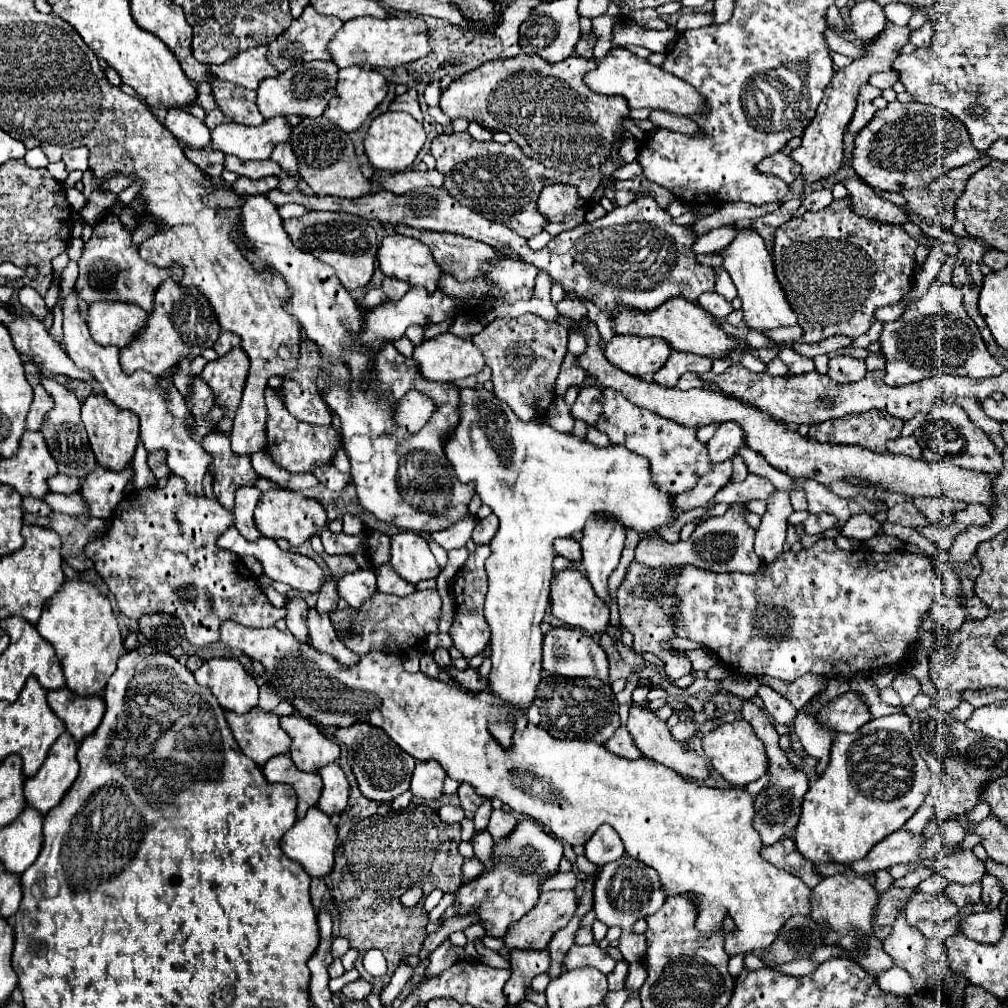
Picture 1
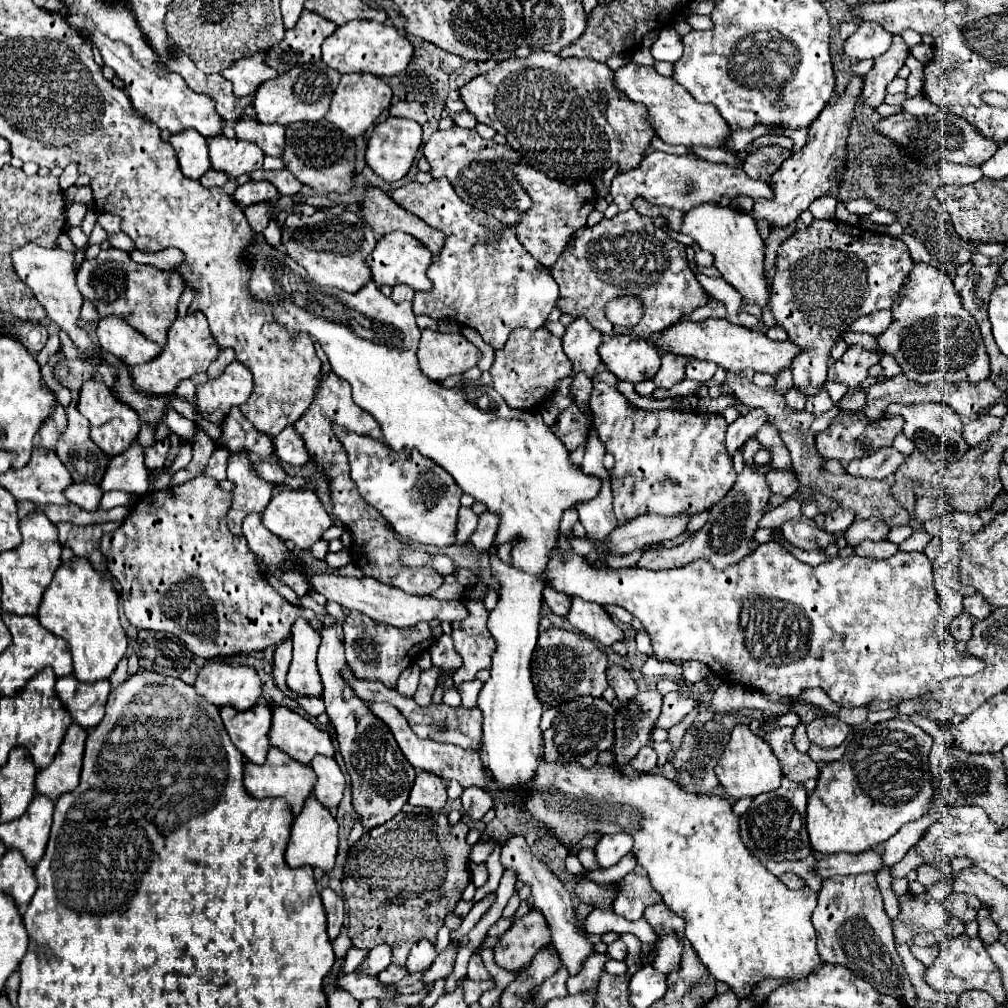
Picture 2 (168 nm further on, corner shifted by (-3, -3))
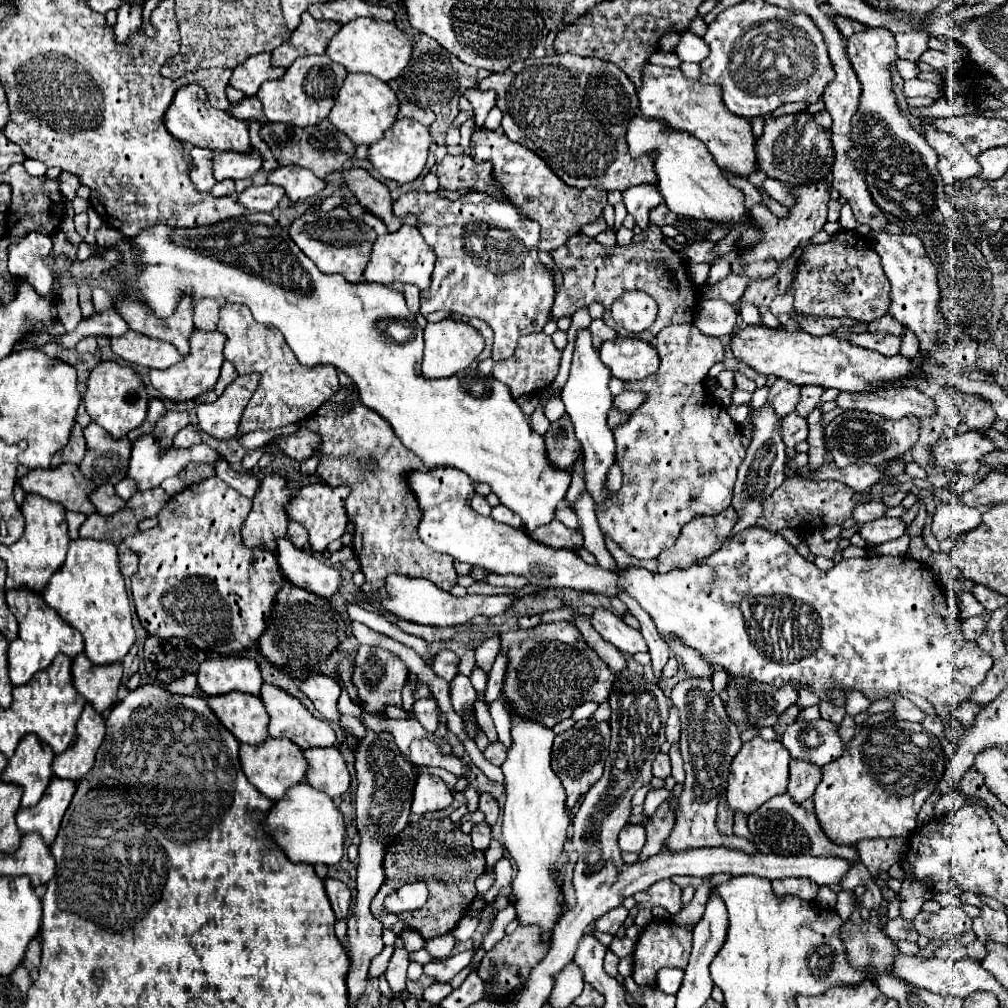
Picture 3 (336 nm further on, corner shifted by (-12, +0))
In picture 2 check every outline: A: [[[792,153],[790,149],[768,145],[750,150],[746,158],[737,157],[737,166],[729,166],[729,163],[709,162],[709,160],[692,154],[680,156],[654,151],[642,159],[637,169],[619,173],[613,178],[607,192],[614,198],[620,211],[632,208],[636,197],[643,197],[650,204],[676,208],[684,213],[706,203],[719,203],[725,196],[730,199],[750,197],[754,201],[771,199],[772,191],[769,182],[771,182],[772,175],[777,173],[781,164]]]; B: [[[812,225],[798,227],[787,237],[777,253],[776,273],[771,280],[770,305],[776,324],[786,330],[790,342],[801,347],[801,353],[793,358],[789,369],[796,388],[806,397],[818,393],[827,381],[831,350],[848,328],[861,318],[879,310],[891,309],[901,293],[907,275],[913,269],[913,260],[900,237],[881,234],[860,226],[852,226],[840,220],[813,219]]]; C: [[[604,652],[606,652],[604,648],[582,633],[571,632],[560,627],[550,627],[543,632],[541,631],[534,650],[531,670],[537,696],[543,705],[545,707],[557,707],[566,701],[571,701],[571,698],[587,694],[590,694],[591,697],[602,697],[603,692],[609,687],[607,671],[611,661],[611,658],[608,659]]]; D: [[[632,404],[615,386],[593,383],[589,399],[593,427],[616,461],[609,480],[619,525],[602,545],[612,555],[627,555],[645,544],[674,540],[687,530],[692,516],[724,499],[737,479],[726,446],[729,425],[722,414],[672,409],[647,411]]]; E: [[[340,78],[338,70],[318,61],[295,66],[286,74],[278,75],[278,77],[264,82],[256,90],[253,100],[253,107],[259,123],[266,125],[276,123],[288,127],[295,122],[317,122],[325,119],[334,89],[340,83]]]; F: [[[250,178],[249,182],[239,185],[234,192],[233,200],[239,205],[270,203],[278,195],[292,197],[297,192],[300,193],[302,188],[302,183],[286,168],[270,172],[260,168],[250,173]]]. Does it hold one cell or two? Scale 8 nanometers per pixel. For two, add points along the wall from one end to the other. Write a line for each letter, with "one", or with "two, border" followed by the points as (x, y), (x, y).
A: two, border (745, 158), (741, 162), (743, 171), (751, 178), (761, 179), (768, 183)
B: one
C: one
D: two, border (690, 517), (686, 513), (662, 516), (655, 512), (647, 512), (619, 525)
E: one
F: two, border (251, 180), (268, 180), (279, 194)

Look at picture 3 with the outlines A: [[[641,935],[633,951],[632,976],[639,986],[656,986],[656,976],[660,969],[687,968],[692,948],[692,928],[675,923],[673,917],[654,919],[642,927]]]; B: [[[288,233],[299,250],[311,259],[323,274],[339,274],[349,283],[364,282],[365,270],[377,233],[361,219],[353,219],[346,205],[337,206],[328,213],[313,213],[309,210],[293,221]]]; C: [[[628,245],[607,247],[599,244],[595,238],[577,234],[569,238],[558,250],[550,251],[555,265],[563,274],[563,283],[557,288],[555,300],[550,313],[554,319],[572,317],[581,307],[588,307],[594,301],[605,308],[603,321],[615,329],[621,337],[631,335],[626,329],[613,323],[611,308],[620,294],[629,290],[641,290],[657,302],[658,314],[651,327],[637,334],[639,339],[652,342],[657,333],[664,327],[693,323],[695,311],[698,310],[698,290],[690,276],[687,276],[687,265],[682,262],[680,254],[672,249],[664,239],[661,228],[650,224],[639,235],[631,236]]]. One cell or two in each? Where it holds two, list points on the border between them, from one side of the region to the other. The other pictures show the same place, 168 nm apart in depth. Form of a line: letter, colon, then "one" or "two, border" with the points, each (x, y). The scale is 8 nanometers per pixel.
A: one
B: one
C: one

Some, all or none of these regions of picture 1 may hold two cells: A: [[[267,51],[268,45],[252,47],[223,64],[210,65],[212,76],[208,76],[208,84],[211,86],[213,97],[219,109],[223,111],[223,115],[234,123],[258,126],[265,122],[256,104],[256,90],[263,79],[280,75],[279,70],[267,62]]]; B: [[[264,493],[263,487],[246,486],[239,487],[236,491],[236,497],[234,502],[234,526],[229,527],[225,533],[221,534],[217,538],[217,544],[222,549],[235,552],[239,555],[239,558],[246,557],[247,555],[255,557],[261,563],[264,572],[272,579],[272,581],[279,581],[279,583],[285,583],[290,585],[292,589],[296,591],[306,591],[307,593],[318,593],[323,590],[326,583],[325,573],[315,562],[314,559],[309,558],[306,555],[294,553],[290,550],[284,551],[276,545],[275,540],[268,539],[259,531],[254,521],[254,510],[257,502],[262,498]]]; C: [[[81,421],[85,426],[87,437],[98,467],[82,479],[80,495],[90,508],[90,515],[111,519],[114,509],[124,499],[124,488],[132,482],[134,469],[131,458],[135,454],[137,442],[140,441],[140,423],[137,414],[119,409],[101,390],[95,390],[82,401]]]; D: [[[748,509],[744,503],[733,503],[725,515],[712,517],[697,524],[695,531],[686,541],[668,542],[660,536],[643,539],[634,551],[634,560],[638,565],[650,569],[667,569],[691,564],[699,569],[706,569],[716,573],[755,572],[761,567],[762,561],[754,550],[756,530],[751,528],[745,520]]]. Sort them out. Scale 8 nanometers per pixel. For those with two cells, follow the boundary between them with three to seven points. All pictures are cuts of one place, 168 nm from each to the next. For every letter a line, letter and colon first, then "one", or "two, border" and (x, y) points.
A: two, border (212, 74), (214, 73), (219, 78), (244, 86), (247, 89), (255, 90)
B: two, border (234, 525), (236, 530), (248, 540), (255, 540), (261, 537)
C: two, border (98, 466), (112, 470), (121, 470), (130, 466)
D: one

